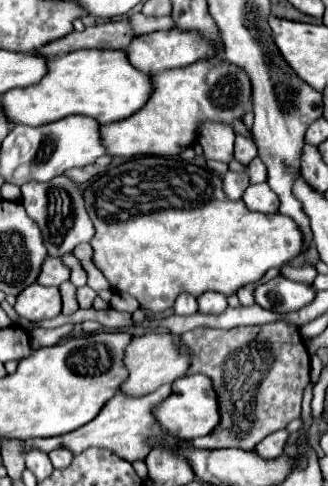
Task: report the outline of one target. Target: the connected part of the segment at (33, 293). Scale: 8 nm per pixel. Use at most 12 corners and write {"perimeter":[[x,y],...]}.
{"perimeter":[[30,285],[16,299],[16,313],[42,321],[60,313],[58,287]]}

